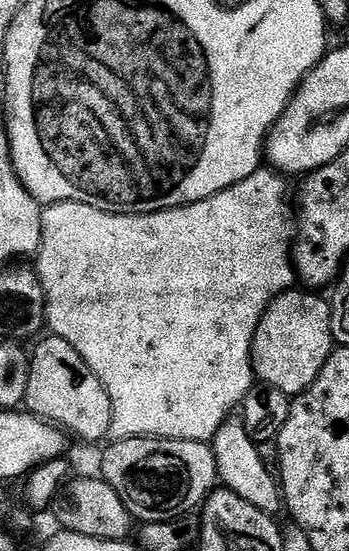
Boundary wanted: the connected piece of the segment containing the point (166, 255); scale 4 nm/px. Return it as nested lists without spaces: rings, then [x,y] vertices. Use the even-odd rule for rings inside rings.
[[[262,166],[248,178],[244,178],[244,182],[240,182],[236,186],[228,186],[228,190],[220,190],[216,194],[212,194],[212,198],[204,198],[195,204],[184,204],[180,208],[165,208],[162,212],[149,212],[148,214],[140,214],[139,216],[125,216],[124,214],[116,214],[115,212],[96,210],[84,202],[60,202],[59,204],[47,204],[43,207],[42,241],[36,253],[36,261],[38,260],[38,264],[36,263],[36,271],[38,281],[42,283],[42,295],[46,297],[44,324],[47,329],[50,327],[49,331],[53,333],[53,335],[64,338],[68,342],[68,346],[72,346],[72,350],[76,350],[76,354],[80,354],[80,358],[84,358],[84,362],[92,370],[92,374],[96,374],[96,378],[100,378],[104,390],[108,390],[108,398],[112,402],[110,436],[113,437],[115,441],[133,440],[135,438],[191,440],[192,442],[213,441],[214,435],[218,433],[222,423],[235,415],[236,409],[241,405],[243,398],[250,393],[251,388],[255,387],[256,377],[254,375],[254,367],[250,361],[250,351],[252,350],[252,338],[256,334],[256,326],[260,326],[260,318],[268,310],[270,303],[280,294],[291,291],[296,284],[294,258],[292,255],[292,237],[296,232],[296,224],[294,221],[296,212],[291,204],[292,188],[289,188],[286,183],[288,183],[288,180],[285,175],[279,174],[269,167]]]

